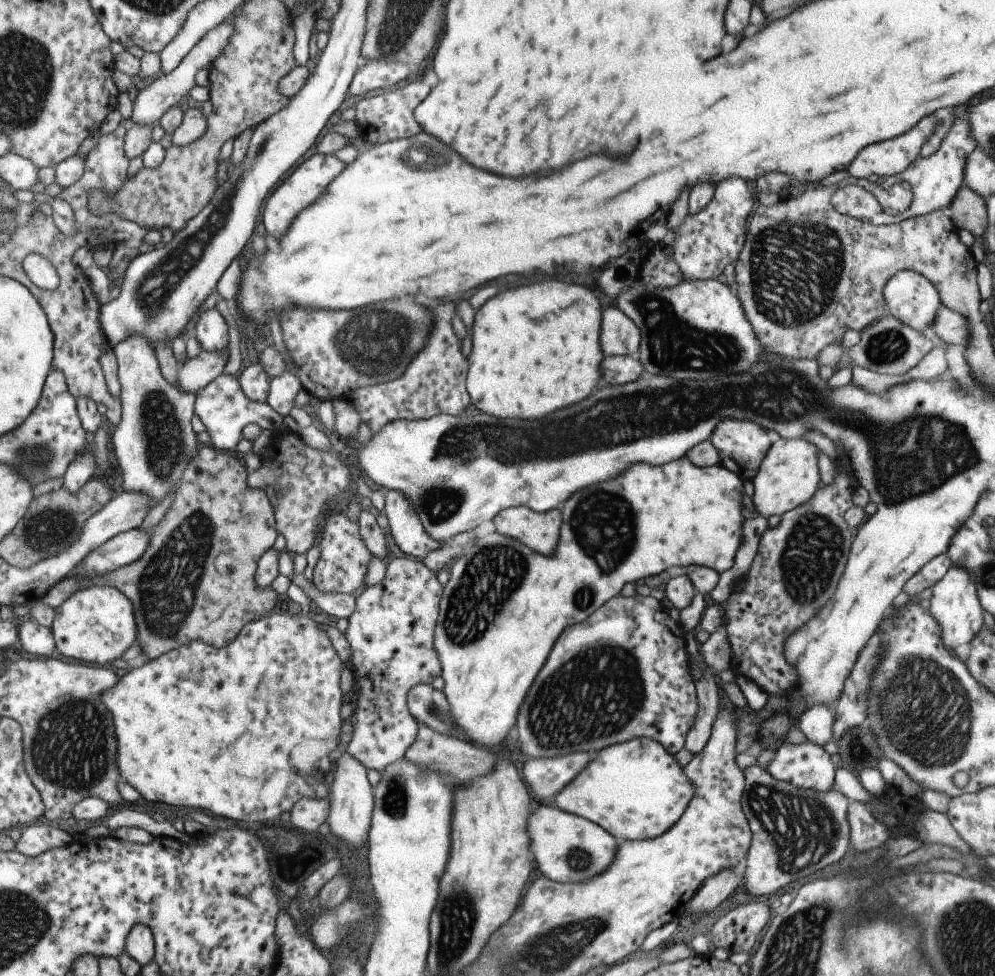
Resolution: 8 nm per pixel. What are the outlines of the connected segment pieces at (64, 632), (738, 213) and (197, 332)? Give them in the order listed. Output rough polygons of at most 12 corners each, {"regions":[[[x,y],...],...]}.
{"regions":[[[112,585],[54,610],[55,650],[107,666],[136,642],[131,602]],[[741,178],[677,228],[683,281],[721,278],[740,253],[753,198]],[[214,307],[199,313],[192,335],[201,351],[227,348],[227,324]]]}

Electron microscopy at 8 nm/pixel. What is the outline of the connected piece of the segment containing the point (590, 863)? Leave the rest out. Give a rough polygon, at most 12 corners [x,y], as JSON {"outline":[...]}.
{"outline":[[539,806],[527,850],[553,882],[607,870],[617,840],[585,818]]}

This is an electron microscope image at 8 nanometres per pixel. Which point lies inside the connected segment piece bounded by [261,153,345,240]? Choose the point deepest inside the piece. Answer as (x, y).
(307, 182)

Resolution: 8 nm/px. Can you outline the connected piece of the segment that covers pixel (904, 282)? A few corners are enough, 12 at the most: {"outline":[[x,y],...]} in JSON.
{"outline":[[911,271],[883,284],[884,314],[918,331],[942,308],[935,286]]}

